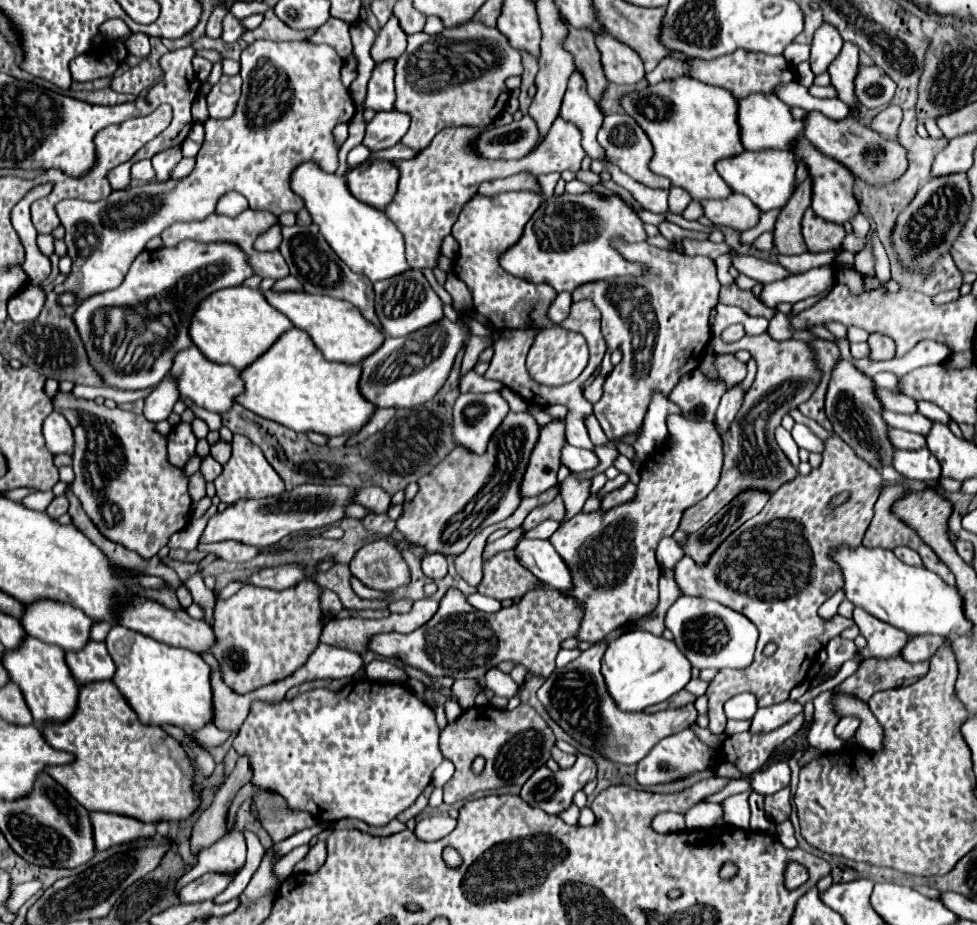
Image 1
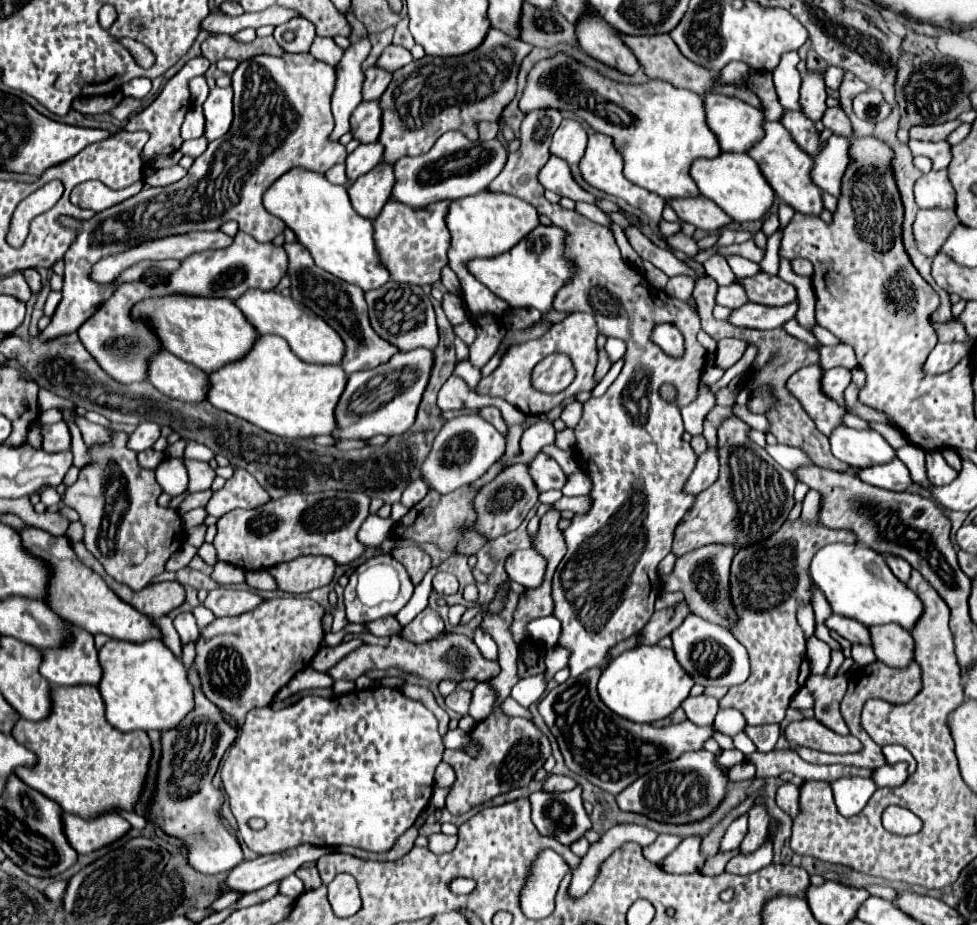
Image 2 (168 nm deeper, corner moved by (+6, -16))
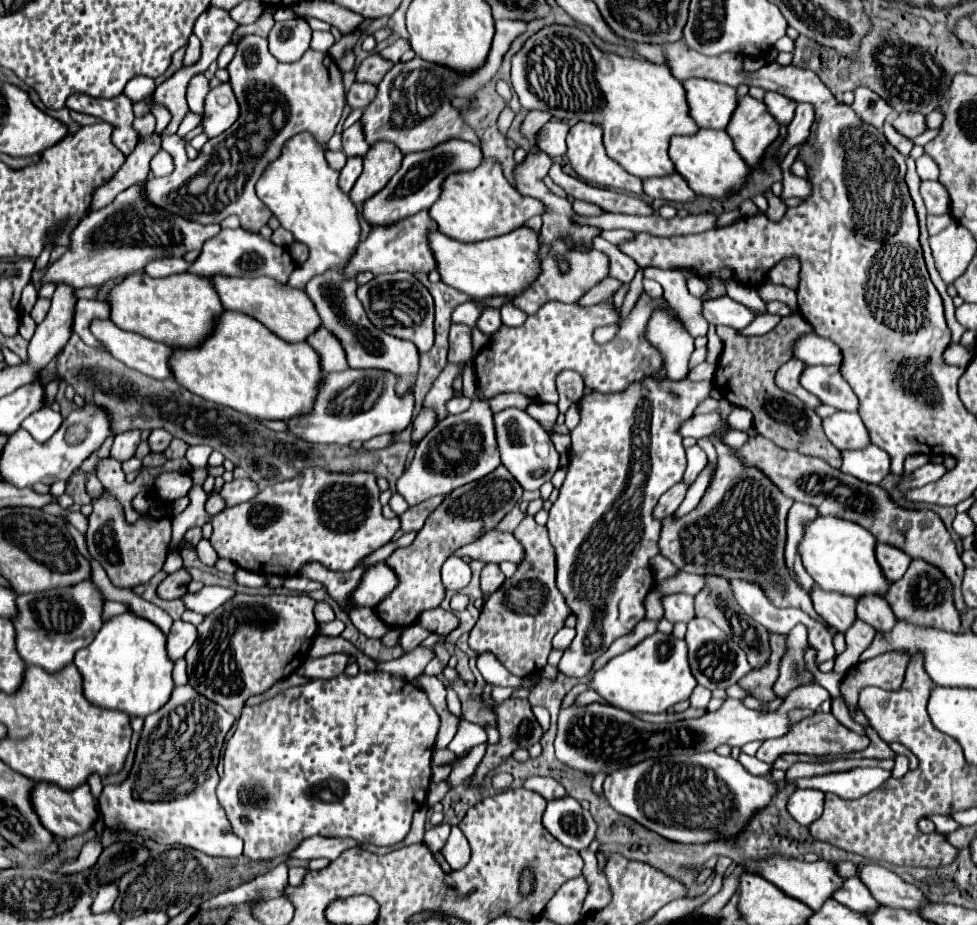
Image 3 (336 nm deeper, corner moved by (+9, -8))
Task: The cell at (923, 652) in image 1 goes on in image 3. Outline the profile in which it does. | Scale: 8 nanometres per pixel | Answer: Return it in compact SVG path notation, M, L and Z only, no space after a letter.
M877 594L857 598L857 618L865 620L875 630L883 630L883 632L887 632L897 622L889 604Z

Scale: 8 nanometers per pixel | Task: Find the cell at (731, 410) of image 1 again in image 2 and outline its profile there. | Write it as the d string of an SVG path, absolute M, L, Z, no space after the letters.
M708 446L706 452L700 454L698 464L696 464L692 476L688 478L686 492L696 492L698 494L698 492L706 490L718 478L718 470L720 470L720 464L718 464L718 448Z

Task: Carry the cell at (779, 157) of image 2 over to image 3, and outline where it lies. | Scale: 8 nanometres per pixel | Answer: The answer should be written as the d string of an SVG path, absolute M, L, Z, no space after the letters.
M747 94L739 98L737 108L727 124L727 134L733 138L741 158L749 166L755 166L765 154L765 148L777 138L779 124L767 112L761 100L755 100Z

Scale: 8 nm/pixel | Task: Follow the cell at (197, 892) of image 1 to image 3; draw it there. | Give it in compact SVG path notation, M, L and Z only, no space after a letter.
M313 836L301 842L301 846L291 854L291 858L299 860L313 860L313 858L329 858L335 860L341 856L343 850L359 846L357 840L353 838L323 838L323 836Z

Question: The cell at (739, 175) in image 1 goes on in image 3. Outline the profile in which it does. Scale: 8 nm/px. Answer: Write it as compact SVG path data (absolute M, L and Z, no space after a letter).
M697 130L691 136L673 136L669 140L669 156L677 174L685 178L689 188L695 194L711 198L725 198L731 192L737 192L745 184L745 176L749 172L725 130Z

